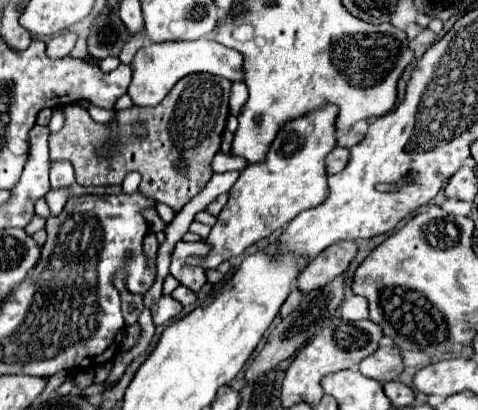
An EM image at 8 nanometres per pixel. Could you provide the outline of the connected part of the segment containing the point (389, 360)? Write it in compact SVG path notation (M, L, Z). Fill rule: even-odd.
M379 346L371 356L359 362L359 372L379 382L397 380L397 376L403 372L403 360L399 348Z

